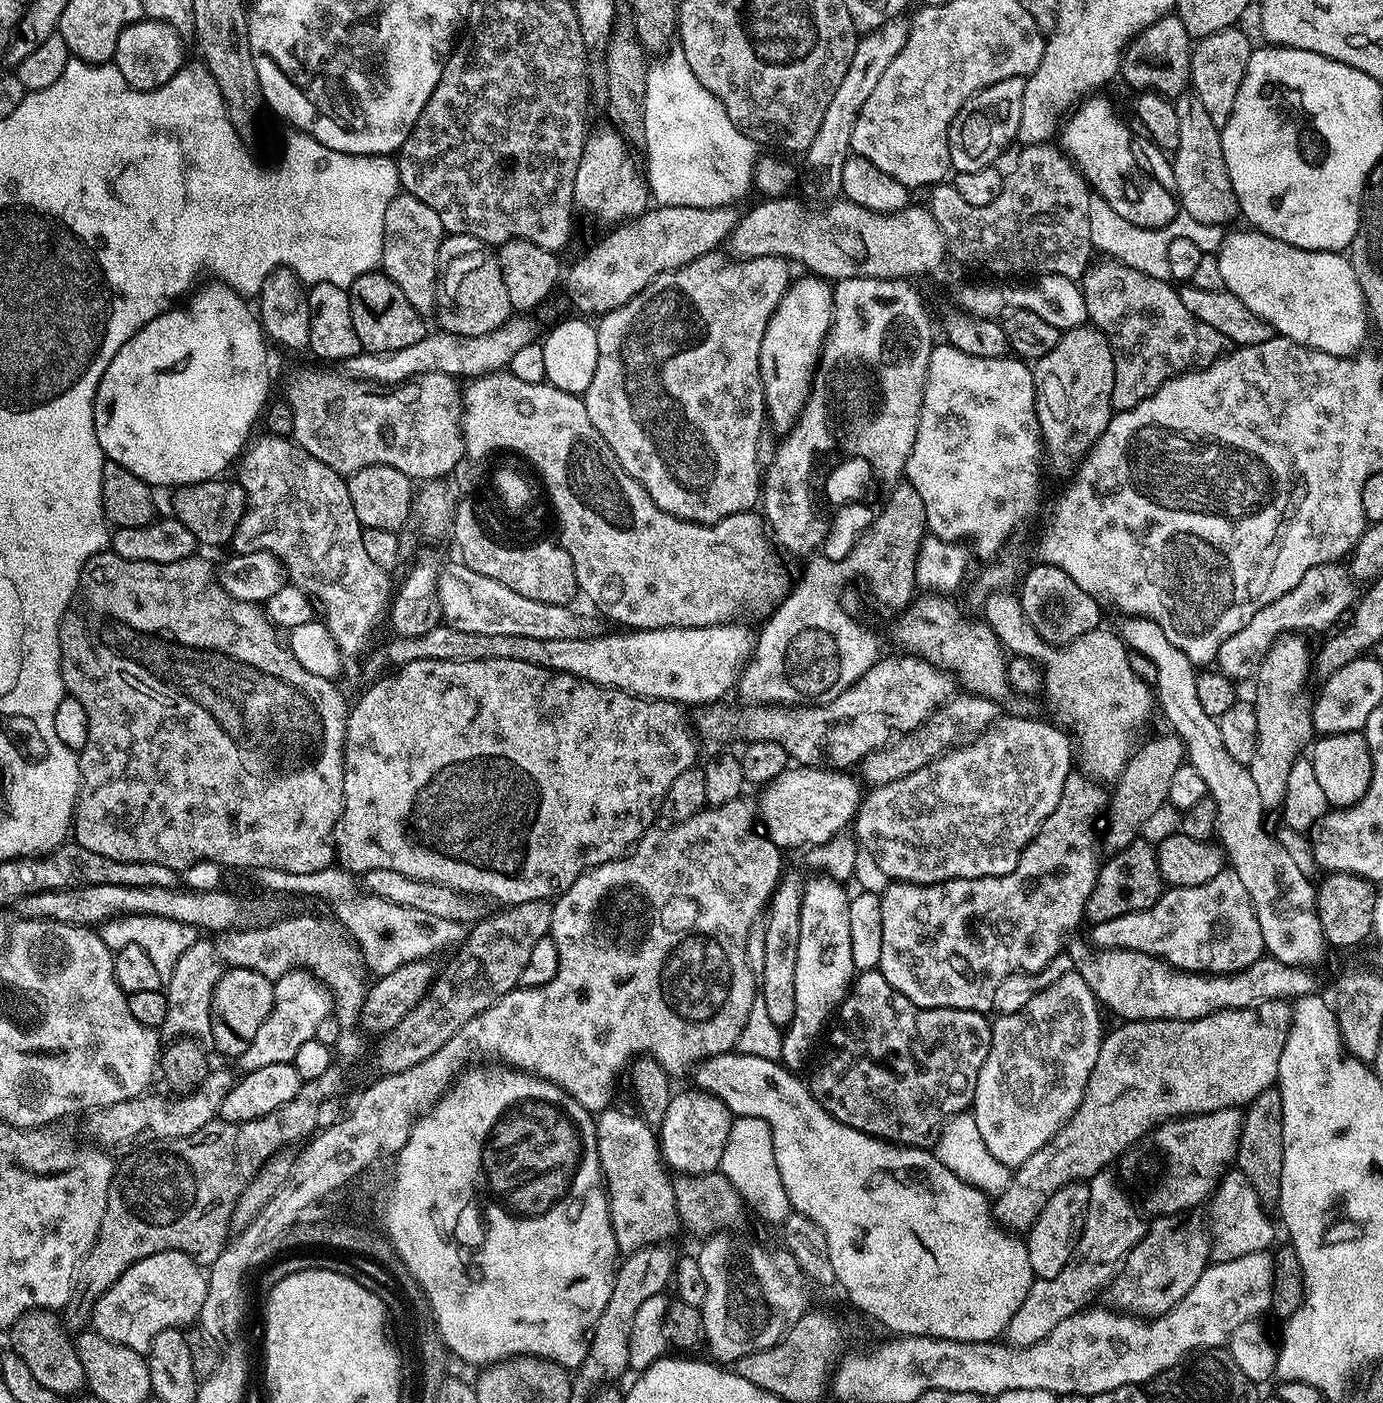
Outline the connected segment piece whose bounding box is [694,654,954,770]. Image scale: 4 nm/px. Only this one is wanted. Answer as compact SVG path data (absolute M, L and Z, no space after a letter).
M915 654L909 656L888 656L876 661L856 684L851 684L838 698L826 700L819 704L801 704L793 706L781 702L759 704L748 702L739 708L728 702L711 702L703 705L700 712L694 716L694 728L708 740L740 740L739 742L778 742L782 750L797 765L805 768L831 768L833 770L848 770L857 765L870 752L883 748L893 739L895 734L913 733L917 727L933 715L952 696L954 680L947 672L920 659Z

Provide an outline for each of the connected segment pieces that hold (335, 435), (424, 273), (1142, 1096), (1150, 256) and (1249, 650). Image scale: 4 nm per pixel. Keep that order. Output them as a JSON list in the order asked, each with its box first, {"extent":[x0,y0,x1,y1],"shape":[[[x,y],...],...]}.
[{"extent":[286,366,465,482],"shape":[[[316,366],[320,368],[300,368],[288,380],[288,393],[286,399],[290,410],[294,414],[294,430],[291,439],[300,445],[302,450],[306,450],[314,458],[318,458],[318,462],[326,462],[326,466],[330,466],[341,474],[351,474],[362,470],[366,466],[394,466],[394,470],[402,470],[402,474],[411,476],[413,481],[423,482],[426,480],[437,480],[452,474],[458,462],[465,459],[464,451],[464,429],[462,427],[462,388],[456,384],[457,377],[447,376],[446,374],[422,374],[415,376],[409,380],[404,380],[401,384],[394,384],[385,387],[383,384],[376,384],[370,380],[356,380],[355,377],[345,374],[343,371],[327,372],[327,367]]]},{"extent":[380,191,446,314],"shape":[[[401,191],[386,206],[384,219],[384,253],[380,259],[382,271],[406,294],[410,306],[422,314],[428,314],[436,307],[436,278],[438,275],[438,250],[446,233],[438,214],[418,202],[408,192]]]},{"extent":[994,1000,1292,1233],"shape":[[[1267,1000],[1253,1008],[1227,1008],[1221,1012],[1211,1012],[1209,1016],[1203,1016],[1197,1020],[1126,1020],[1117,1023],[1117,1025],[1117,1028],[1109,1036],[1107,1033],[1101,1039],[1098,1062],[1094,1062],[1094,1070],[1090,1070],[1090,1082],[1086,1082],[1086,1090],[1083,1091],[1082,1100],[1079,1102],[1078,1108],[1074,1110],[1072,1117],[1060,1127],[1054,1134],[1054,1138],[1050,1138],[1050,1142],[1046,1142],[1046,1146],[1042,1146],[1042,1150],[1030,1154],[1030,1158],[1026,1158],[1026,1162],[1022,1162],[1020,1167],[1012,1172],[1012,1180],[1006,1186],[1006,1190],[995,1197],[994,1219],[1000,1228],[1007,1230],[1009,1233],[1027,1233],[1039,1215],[1042,1214],[1043,1208],[1050,1202],[1050,1198],[1054,1197],[1054,1194],[1068,1184],[1087,1182],[1093,1176],[1097,1176],[1099,1172],[1105,1171],[1111,1160],[1118,1159],[1127,1148],[1134,1147],[1136,1143],[1139,1145],[1145,1137],[1155,1132],[1160,1125],[1185,1116],[1201,1116],[1214,1110],[1243,1109],[1251,1104],[1254,1098],[1258,1098],[1258,1094],[1262,1094],[1268,1088],[1273,1087],[1277,1083],[1278,1062],[1282,1058],[1282,1050],[1286,1046],[1286,1038],[1290,1034],[1292,1004],[1287,1000]]]},{"extent":[1090,194,1226,280],"shape":[[[1093,194],[1090,198],[1090,238],[1097,251],[1104,251],[1107,257],[1119,260],[1159,280],[1171,279],[1169,267],[1166,266],[1167,247],[1175,238],[1190,238],[1205,254],[1215,253],[1222,243],[1226,232],[1221,225],[1198,222],[1198,218],[1190,218],[1190,214],[1181,211],[1166,226],[1161,228],[1143,228],[1134,226],[1134,222],[1126,222],[1122,214],[1117,214],[1114,206],[1106,202],[1106,198]]]},{"extent":[1215,562,1358,682],"shape":[[[1340,562],[1319,564],[1306,570],[1306,574],[1302,574],[1302,582],[1298,582],[1294,590],[1270,602],[1270,606],[1262,606],[1262,610],[1258,610],[1258,614],[1254,614],[1254,618],[1250,618],[1250,622],[1246,622],[1246,626],[1238,630],[1238,634],[1230,634],[1230,638],[1222,642],[1215,659],[1219,671],[1224,672],[1234,682],[1241,682],[1247,676],[1248,679],[1255,677],[1277,636],[1284,633],[1296,634],[1303,631],[1302,628],[1314,628],[1318,632],[1323,628],[1331,629],[1331,624],[1357,603],[1358,588],[1356,592],[1355,583],[1357,581],[1352,572]]]}]

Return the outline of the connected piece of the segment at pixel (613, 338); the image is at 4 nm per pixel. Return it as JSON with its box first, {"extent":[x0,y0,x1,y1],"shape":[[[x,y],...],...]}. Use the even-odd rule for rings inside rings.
{"extent":[582,250,790,524],"shape":[[[720,250],[707,252],[702,258],[686,266],[655,276],[639,294],[630,298],[630,302],[618,306],[613,312],[603,313],[599,317],[600,324],[595,325],[598,338],[598,366],[594,366],[594,378],[588,389],[582,393],[586,414],[590,414],[594,430],[598,430],[602,438],[606,438],[622,470],[626,470],[630,478],[638,481],[646,490],[646,494],[650,494],[652,501],[666,514],[695,524],[717,524],[727,516],[755,509],[761,499],[762,472],[757,463],[757,445],[759,432],[766,426],[764,383],[760,377],[762,338],[766,334],[766,326],[778,302],[782,302],[790,283],[790,275],[788,276],[790,264],[783,256],[727,260],[722,253]]]}

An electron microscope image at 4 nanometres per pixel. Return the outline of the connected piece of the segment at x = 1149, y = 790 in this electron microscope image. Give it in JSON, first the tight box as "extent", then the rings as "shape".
{"extent":[1102,734,1186,853],"shape":[[[1175,734],[1156,736],[1144,745],[1137,747],[1124,763],[1115,781],[1116,789],[1110,792],[1106,804],[1106,820],[1108,829],[1102,832],[1102,848],[1105,853],[1121,852],[1130,846],[1143,833],[1146,818],[1158,810],[1158,806],[1168,803],[1170,781],[1178,770],[1178,766],[1186,763],[1186,749],[1180,737]]]}

